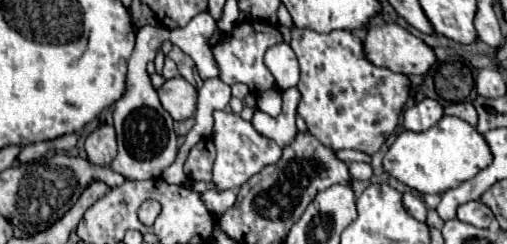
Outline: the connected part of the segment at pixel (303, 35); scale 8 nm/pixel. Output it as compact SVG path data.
M293 27L291 49L295 51L301 67L301 81L297 85L301 93L301 101L297 111L307 115L317 115L317 121L313 121L313 135L331 149L359 149L369 155L377 153L399 123L401 109L409 97L409 79L403 73L393 73L385 67L371 65L363 57L361 39L351 31L317 33L311 29Z

